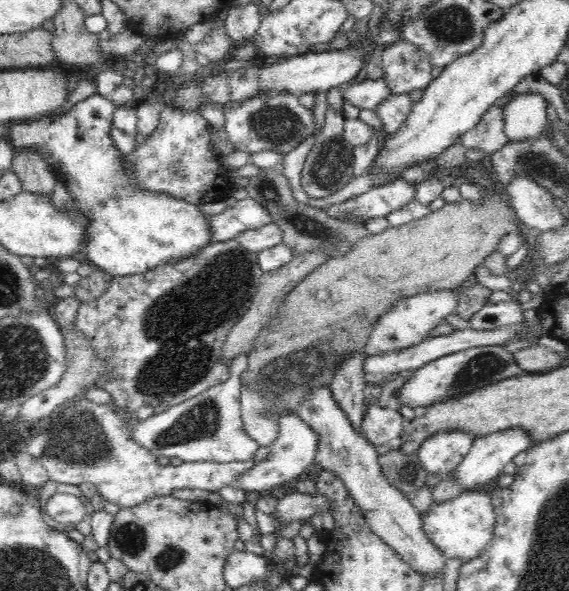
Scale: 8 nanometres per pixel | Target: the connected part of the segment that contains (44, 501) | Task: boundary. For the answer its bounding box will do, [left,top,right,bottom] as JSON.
[37,481,94,535]

